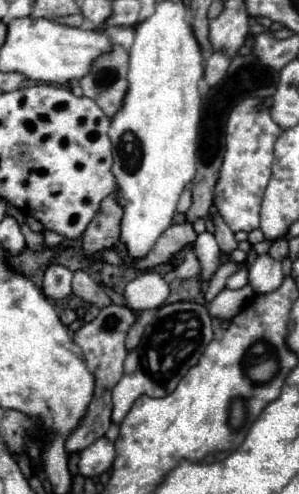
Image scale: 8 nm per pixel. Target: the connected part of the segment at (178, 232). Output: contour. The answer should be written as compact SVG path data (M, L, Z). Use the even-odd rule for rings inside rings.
M177 215L175 221L171 223L171 227L163 233L163 237L159 237L159 241L155 243L155 247L151 249L151 253L139 261L135 261L137 269L151 269L159 263L169 263L171 255L177 253L179 249L183 249L189 243L195 243L197 233L193 231L193 225L183 225L183 215Z

